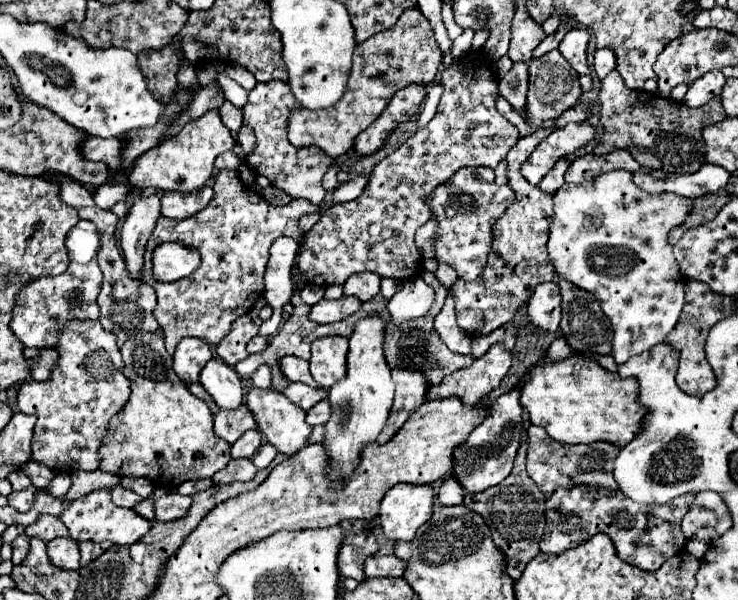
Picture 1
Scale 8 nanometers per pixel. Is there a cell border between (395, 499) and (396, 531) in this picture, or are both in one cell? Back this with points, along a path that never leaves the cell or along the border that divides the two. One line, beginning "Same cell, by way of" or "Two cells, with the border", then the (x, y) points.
Same cell, by way of (402, 518)

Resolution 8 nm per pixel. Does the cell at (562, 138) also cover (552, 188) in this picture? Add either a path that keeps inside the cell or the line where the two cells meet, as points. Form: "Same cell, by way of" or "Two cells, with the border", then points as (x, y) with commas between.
Two cells, with the border (538, 186), (538, 184), (542, 181), (542, 178), (553, 168), (553, 165), (555, 165), (555, 163), (559, 159), (561, 159), (561, 157), (568, 157)

